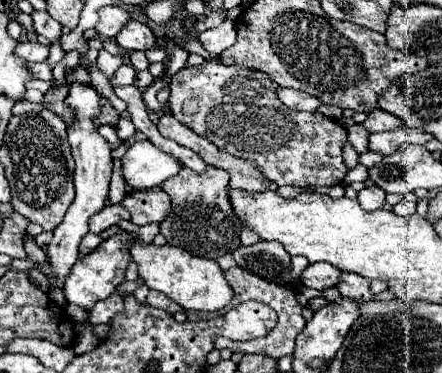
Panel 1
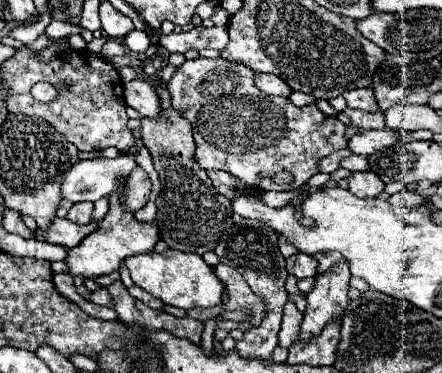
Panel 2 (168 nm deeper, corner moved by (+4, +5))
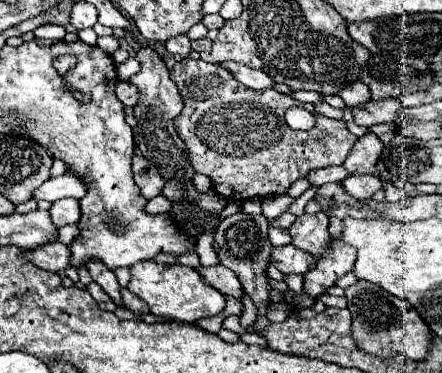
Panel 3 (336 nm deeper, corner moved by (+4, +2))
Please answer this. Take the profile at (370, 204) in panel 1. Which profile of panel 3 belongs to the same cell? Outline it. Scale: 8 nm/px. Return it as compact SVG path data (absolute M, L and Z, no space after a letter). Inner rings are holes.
M348 175L342 185L356 199L370 199L378 189L382 189L382 181L376 175Z

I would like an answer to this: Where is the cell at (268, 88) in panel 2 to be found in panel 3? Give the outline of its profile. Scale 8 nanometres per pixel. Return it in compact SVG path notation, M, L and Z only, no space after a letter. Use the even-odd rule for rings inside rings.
M226 61L226 63L220 63L222 67L226 67L234 79L242 85L246 85L248 89L254 89L254 91L260 91L260 89L268 89L268 87L274 87L274 81L264 73L264 71L258 71L258 69L250 69L242 63L234 63L234 61Z

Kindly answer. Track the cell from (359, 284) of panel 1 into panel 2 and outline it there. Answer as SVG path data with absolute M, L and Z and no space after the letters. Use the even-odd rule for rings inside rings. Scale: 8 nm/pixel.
M324 252L324 254L318 254L314 258L318 260L318 274L320 272L328 272L334 264L338 264L342 260L340 252Z

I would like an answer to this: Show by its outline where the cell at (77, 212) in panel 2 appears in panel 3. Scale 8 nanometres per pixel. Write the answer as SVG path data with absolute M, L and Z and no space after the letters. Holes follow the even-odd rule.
M60 199L58 203L52 203L48 213L50 213L50 219L56 227L62 227L68 223L78 223L80 203L76 199Z

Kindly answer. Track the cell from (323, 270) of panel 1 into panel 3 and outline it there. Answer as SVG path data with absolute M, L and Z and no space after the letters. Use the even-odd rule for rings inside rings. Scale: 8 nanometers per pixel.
M284 245L284 247L274 247L274 255L270 257L272 265L276 265L284 275L288 273L298 273L298 275L304 275L306 271L310 271L314 265L316 265L316 259L294 247L294 245Z

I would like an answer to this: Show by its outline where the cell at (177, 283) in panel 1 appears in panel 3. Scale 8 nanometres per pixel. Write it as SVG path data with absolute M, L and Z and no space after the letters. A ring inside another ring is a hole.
M140 261L130 267L130 283L128 289L140 297L144 303L148 303L150 313L156 317L180 321L180 323L196 323L204 317L218 315L226 299L222 293L218 293L214 287L206 285L196 269L184 267L184 265L158 265L154 261Z

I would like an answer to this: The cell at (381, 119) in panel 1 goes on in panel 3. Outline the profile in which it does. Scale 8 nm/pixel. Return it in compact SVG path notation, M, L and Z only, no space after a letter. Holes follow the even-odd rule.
M354 81L354 83L350 83L350 85L344 87L338 95L344 99L346 107L362 105L362 103L366 103L366 101L370 99L370 91L368 91L368 87L366 87L362 81Z

